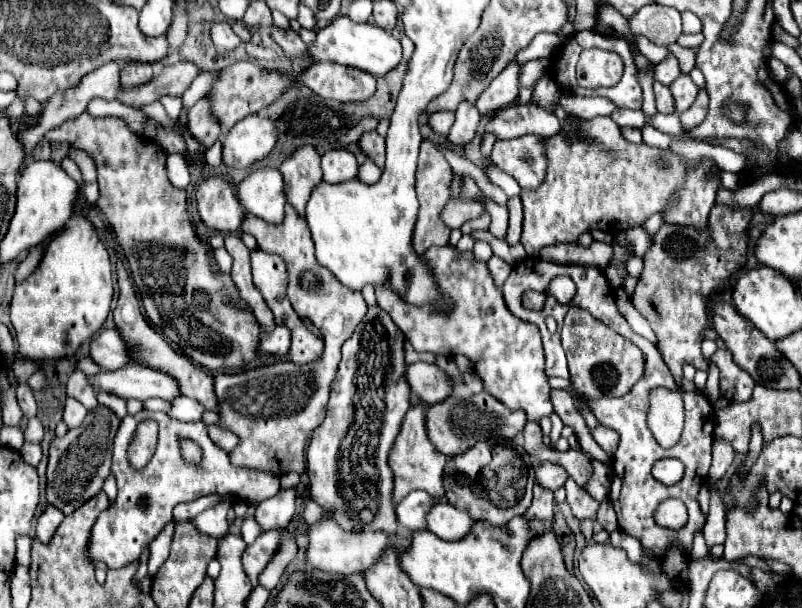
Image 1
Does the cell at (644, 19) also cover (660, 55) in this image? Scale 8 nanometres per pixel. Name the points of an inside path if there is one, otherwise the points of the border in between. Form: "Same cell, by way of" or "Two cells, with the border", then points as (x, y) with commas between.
Two cells, with the border (633, 36), (643, 35), (646, 36), (649, 40), (651, 40), (652, 43), (657, 44), (657, 46), (668, 47)

